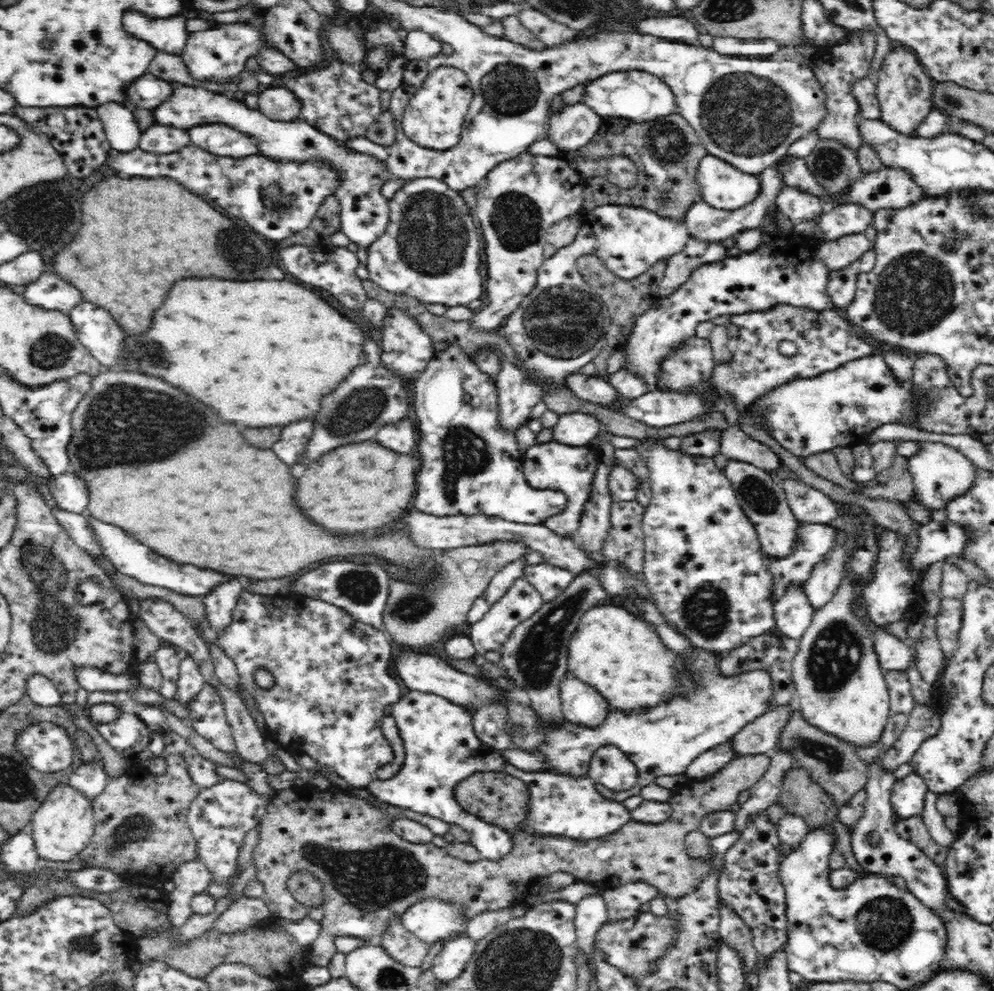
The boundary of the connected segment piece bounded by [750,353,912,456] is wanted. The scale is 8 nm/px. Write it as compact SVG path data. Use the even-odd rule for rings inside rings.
M876 353L876 356L859 358L848 362L838 370L824 372L814 378L799 378L787 382L778 389L762 395L750 405L766 409L767 426L771 426L771 430L774 430L774 438L782 447L796 456L810 456L838 446L852 448L870 437L870 434L881 425L897 422L897 419L902 418L904 414L908 416L908 410L912 412L910 388L912 388L911 382L898 385L896 377L886 365L885 358Z

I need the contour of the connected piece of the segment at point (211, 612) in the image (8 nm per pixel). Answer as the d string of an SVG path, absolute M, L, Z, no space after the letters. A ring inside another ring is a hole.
M229 578L220 582L212 592L203 596L206 614L211 622L211 627L217 633L221 627L228 626L232 618L232 610L237 605L238 597L245 590L244 578Z

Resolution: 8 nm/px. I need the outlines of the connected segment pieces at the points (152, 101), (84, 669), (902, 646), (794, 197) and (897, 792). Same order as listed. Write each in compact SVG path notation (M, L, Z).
M146 73L127 88L127 94L131 97L129 107L140 106L155 109L163 102L170 100L174 91L174 83Z
M78 666L74 668L74 681L79 688L88 692L104 691L130 691L134 690L136 682L139 682L137 673L129 673L126 676L116 676L92 666Z
M877 626L876 630L873 631L875 636L875 651L883 670L907 671L908 666L910 666L910 658L912 658L914 653L910 649L909 642L896 638L894 634L882 630L881 626Z
M792 187L780 191L775 204L776 208L794 223L814 220L827 209L820 198Z
M915 773L898 779L890 796L890 802L897 819L921 814L927 792L926 782Z

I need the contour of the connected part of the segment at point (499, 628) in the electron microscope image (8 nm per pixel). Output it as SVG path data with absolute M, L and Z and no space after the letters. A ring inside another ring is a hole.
M521 577L518 580L514 580L512 586L506 590L506 594L492 603L492 606L484 612L484 616L482 616L476 624L467 628L467 633L472 639L478 654L482 655L490 652L490 650L500 650L501 644L506 642L508 634L510 634L522 620L530 618L532 613L540 610L544 602L545 600L542 598L542 595L526 579Z

